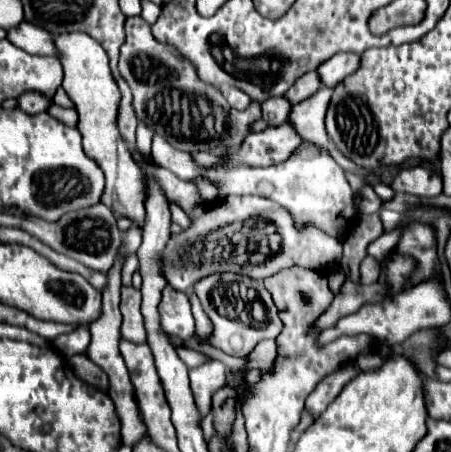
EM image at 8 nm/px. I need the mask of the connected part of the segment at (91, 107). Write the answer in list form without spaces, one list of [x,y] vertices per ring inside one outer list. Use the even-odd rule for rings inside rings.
[[[83,32],[55,34],[53,44],[57,50],[57,58],[63,66],[65,78],[63,88],[75,102],[79,112],[79,132],[83,136],[83,150],[89,158],[93,158],[99,168],[105,172],[105,189],[101,202],[111,208],[115,218],[129,218],[133,226],[143,228],[145,220],[145,186],[143,176],[139,172],[137,162],[131,158],[127,142],[119,134],[117,116],[119,116],[119,100],[121,92],[111,76],[109,58],[101,44]]]

